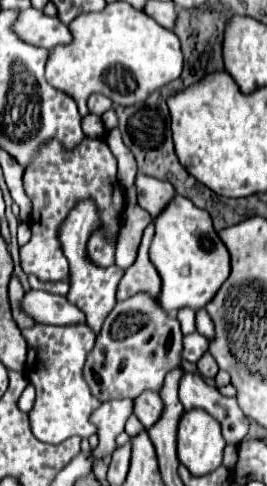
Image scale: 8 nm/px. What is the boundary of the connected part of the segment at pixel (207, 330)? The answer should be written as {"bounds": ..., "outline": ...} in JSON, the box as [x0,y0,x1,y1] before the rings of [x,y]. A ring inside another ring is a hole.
{"bounds":[197,310,215,340],"outline":[[[197,310],[197,332],[203,334],[207,340],[215,340],[215,324],[207,310]]]}

